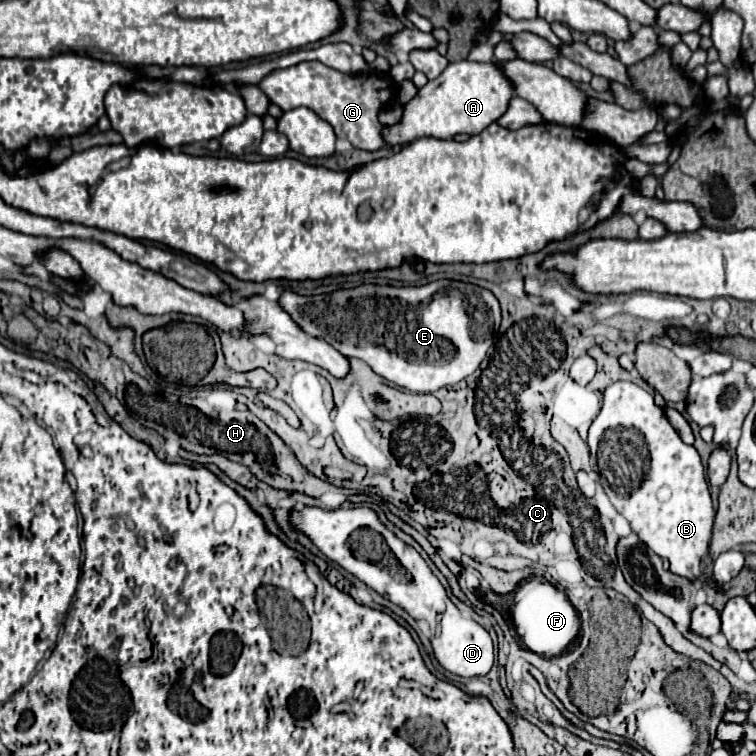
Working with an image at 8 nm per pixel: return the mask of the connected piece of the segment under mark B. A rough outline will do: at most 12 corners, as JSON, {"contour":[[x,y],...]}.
{"contour":[[633,382],[603,392],[591,466],[695,582],[715,516],[697,450]]}

